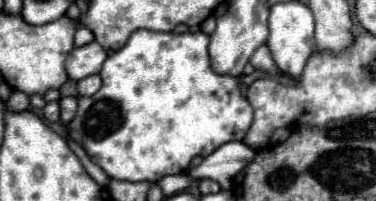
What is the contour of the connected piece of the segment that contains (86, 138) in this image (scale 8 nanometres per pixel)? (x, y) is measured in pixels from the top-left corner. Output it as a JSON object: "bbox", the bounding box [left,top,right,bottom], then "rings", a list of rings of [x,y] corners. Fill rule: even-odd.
{"bbox":[66,30,267,182],"rings":[[[138,30],[122,50],[112,52],[102,66],[102,88],[88,98],[78,98],[78,110],[66,126],[68,136],[80,144],[90,160],[110,178],[126,182],[158,182],[166,174],[182,174],[196,156],[210,156],[218,146],[230,140],[244,140],[252,126],[252,106],[240,94],[240,86],[267,76],[261,70],[237,77],[220,76],[210,68],[210,36],[204,32],[152,32]]]}

